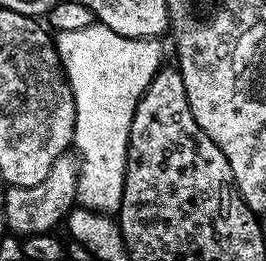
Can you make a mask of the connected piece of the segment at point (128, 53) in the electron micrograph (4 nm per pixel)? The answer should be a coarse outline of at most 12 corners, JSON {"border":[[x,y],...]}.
{"border":[[98,23],[54,42],[75,100],[75,200],[118,214],[164,42]]}

